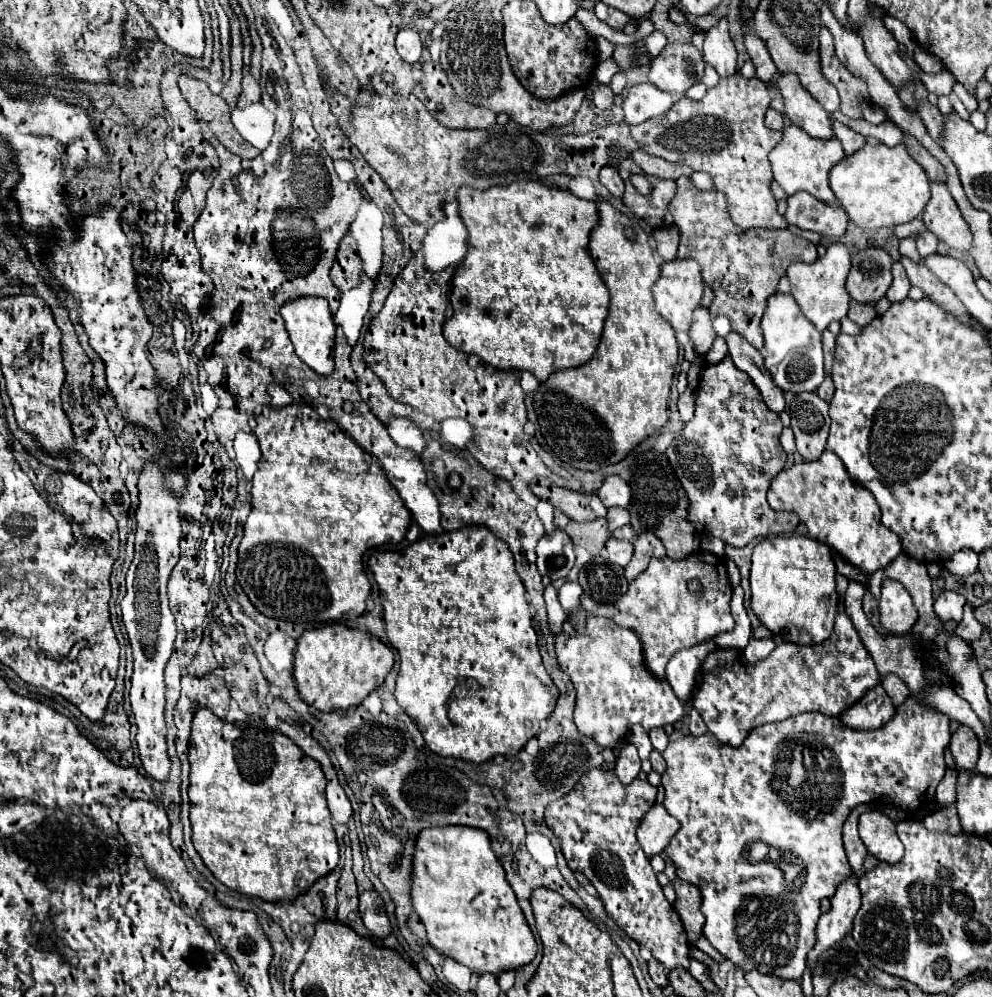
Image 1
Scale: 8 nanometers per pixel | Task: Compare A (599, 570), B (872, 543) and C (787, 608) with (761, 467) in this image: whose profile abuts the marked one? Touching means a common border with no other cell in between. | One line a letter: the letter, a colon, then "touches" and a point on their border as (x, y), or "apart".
A: apart
B: touches (773, 508)
C: touches (776, 535)

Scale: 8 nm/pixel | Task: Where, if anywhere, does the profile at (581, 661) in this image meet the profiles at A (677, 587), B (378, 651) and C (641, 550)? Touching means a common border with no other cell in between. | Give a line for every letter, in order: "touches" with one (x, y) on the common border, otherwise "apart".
A: touches (641, 647)
B: apart
C: apart

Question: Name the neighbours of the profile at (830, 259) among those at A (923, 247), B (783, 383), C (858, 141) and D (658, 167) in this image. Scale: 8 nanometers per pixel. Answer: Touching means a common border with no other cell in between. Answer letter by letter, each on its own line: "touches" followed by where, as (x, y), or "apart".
A: apart
B: touches (804, 313)
C: apart
D: apart

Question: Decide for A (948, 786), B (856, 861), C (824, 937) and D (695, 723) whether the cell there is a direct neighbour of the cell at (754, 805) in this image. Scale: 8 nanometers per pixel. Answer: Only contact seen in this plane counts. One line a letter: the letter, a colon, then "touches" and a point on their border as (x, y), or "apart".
A: touches (942, 778)
B: touches (842, 834)
C: touches (814, 940)
D: touches (698, 735)

